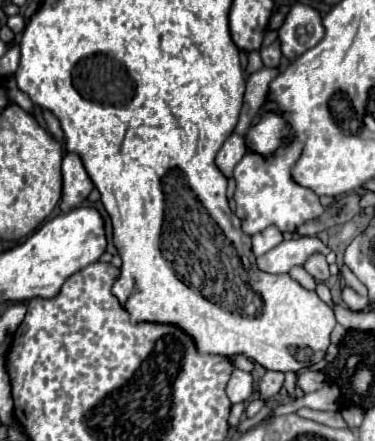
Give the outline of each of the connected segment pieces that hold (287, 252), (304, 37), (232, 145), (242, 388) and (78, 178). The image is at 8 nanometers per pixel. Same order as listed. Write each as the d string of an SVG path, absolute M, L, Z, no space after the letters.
M294 236L274 250L258 256L258 268L268 274L286 274L294 266L302 266L312 254L328 254L328 246L318 236Z
M294 4L288 10L278 34L280 34L282 54L294 60L322 40L324 34L322 18L318 10L304 4Z
M234 132L234 134L224 142L224 146L218 150L218 154L216 154L216 166L222 170L224 176L230 178L234 166L242 160L244 152L246 152L244 137Z
M234 370L232 376L230 376L230 382L226 386L226 394L230 398L232 404L236 402L244 402L252 396L254 392L254 382L252 382L252 376L244 370Z
M68 152L64 156L62 162L62 200L60 200L60 208L62 212L72 210L74 206L78 206L80 202L84 202L88 198L88 194L94 190L94 184L80 160L78 154Z

